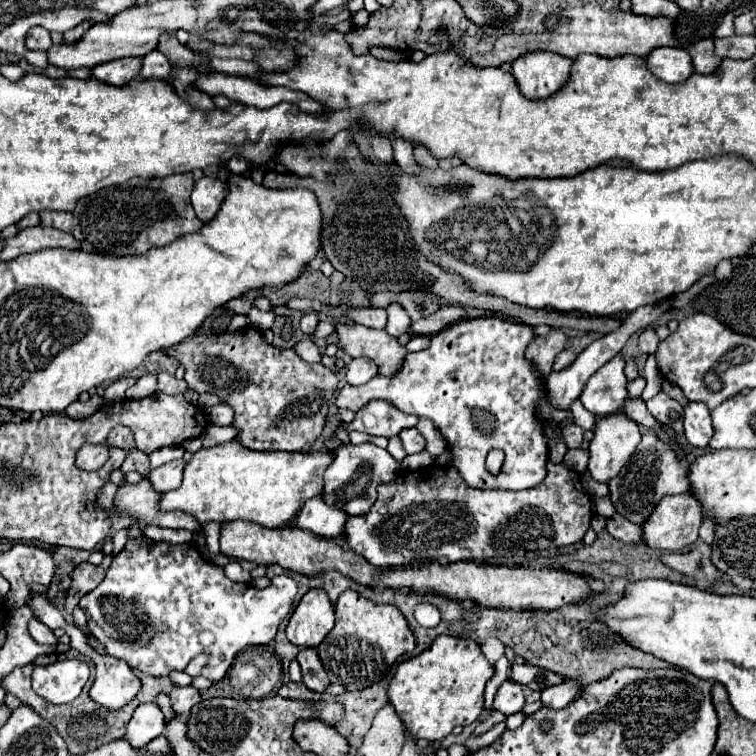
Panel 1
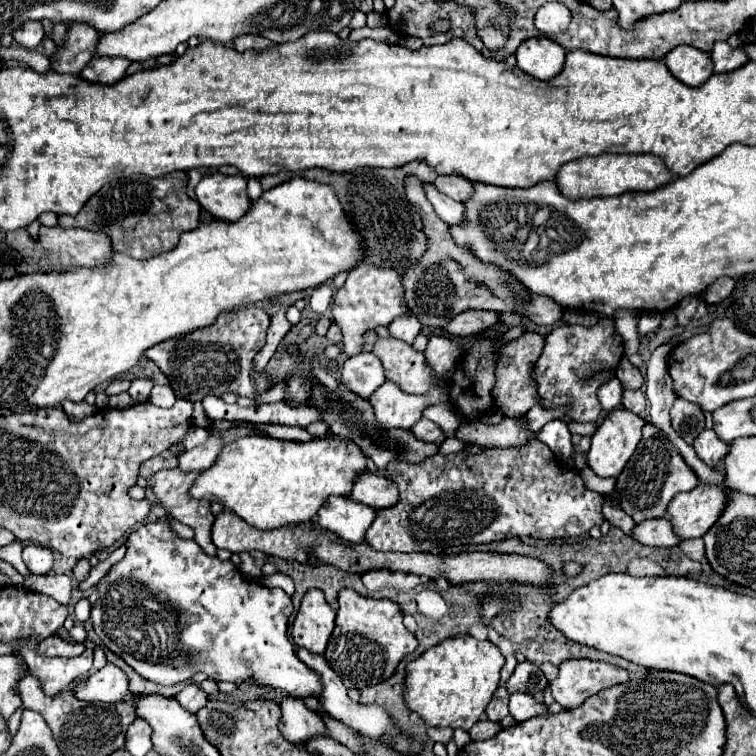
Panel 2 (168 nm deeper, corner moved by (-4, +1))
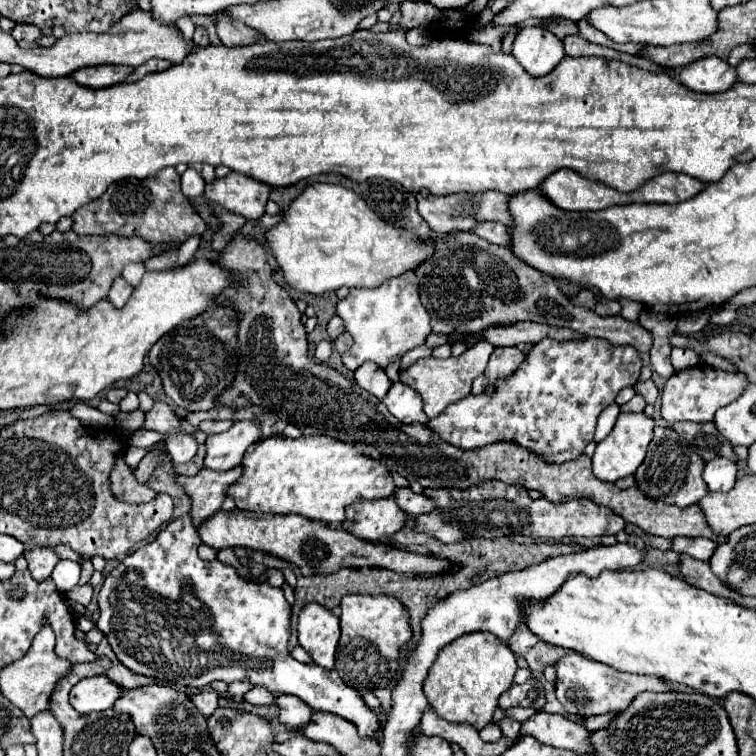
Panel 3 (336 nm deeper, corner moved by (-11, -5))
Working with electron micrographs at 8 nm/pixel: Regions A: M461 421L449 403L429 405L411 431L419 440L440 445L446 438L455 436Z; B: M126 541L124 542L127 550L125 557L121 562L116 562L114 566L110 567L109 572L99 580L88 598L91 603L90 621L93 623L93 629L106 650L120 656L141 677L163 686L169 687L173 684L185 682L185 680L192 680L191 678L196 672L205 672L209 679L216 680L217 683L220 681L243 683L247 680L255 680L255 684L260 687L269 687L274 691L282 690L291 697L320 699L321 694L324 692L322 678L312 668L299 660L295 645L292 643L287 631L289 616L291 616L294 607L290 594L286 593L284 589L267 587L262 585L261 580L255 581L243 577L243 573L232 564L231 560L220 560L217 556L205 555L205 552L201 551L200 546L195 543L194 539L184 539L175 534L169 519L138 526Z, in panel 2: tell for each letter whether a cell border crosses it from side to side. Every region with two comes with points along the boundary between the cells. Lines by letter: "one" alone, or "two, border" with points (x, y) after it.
A: two, border (422, 417), (424, 416), (434, 421), (448, 436)
B: one

